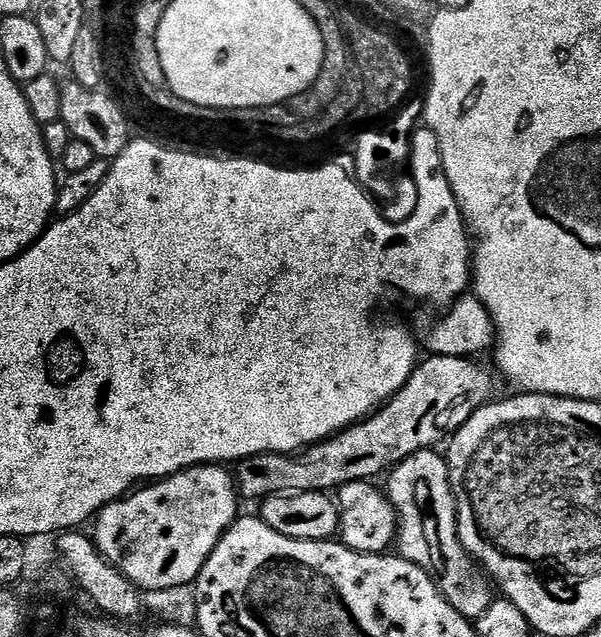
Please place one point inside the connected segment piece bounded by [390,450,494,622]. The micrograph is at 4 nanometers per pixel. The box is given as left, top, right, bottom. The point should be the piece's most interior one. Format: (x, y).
(462, 581)

